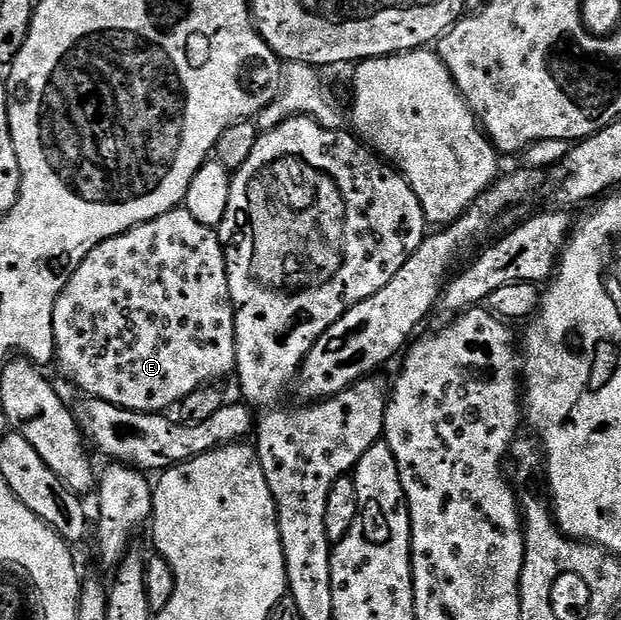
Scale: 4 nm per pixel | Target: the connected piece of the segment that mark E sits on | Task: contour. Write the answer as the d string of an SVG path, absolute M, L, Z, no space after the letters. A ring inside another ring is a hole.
M184 207L173 209L170 213L160 215L156 219L152 219L148 223L138 225L134 229L130 229L126 233L120 234L118 237L108 239L104 243L100 243L86 256L80 263L80 267L72 275L72 279L68 279L68 283L64 287L64 291L56 299L54 304L54 352L56 354L56 366L75 385L78 389L83 389L81 392L88 397L96 399L104 399L108 403L112 403L121 409L131 409L137 413L166 413L173 410L178 402L184 400L188 395L192 395L192 391L209 386L211 383L222 383L226 376L235 372L234 364L236 363L236 331L234 330L234 304L230 298L228 291L228 271L226 270L226 251L222 248L222 244L218 242L217 232L211 226L202 223L196 223L196 219L192 219L192 215Z

